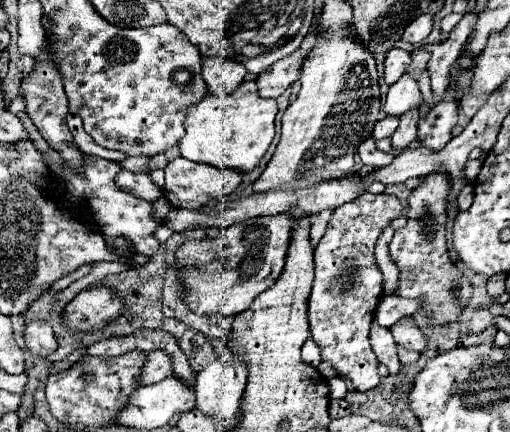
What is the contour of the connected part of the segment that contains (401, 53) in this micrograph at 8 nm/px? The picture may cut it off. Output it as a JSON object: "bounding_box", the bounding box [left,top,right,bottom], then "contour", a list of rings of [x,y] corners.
{"bounding_box":[385,48,411,86],"contour":[[[391,48],[387,52],[387,60],[385,60],[385,82],[391,86],[395,84],[409,68],[411,64],[411,54],[403,48]]]}

